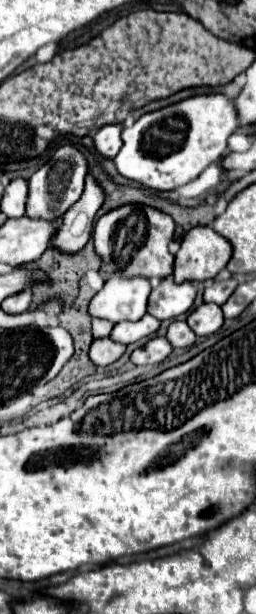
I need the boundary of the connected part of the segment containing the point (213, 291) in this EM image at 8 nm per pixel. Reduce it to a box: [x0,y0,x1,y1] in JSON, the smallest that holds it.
[204,278,238,306]

